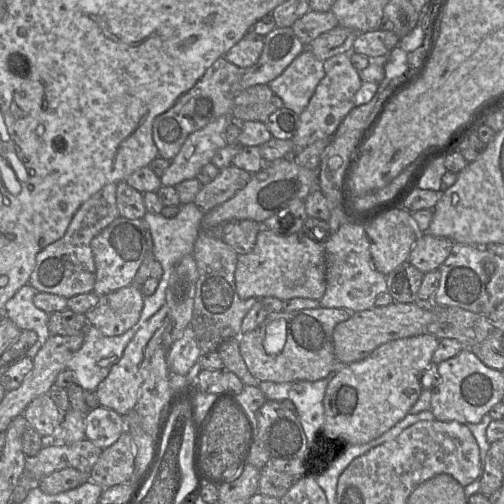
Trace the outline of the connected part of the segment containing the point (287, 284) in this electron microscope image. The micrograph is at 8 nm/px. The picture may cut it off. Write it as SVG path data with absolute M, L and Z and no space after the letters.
M261 228L253 250L247 254L238 255L235 285L242 299L275 297L282 301L292 298L320 301L326 289L325 274L324 244L311 240L301 232L282 236Z

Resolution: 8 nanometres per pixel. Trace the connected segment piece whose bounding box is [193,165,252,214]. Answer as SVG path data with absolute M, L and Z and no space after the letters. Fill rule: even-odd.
M234 165L220 169L210 183L201 187L193 203L205 214L232 198L246 186L251 177L251 173Z

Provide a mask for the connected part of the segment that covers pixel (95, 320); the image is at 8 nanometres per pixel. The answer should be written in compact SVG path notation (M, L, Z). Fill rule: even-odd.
M129 285L99 296L98 303L85 313L89 324L105 336L118 336L139 320L144 296L139 287Z

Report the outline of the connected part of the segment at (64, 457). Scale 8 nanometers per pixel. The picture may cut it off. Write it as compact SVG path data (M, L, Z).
M86 438L70 445L46 444L36 456L27 458L25 474L36 485L43 477L65 468L90 473L101 453L102 449Z

